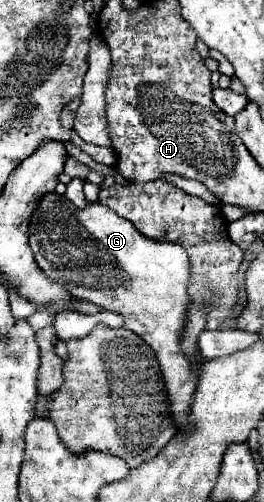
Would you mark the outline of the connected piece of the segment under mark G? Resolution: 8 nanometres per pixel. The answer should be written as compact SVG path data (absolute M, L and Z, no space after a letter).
M55 192L41 200L31 218L29 246L37 266L53 282L67 288L73 298L121 314L125 318L123 328L133 330L153 348L167 386L173 424L179 432L189 430L187 418L197 390L199 366L189 368L189 360L181 352L181 328L185 328L185 312L191 304L187 292L191 268L185 248L145 238L129 220L99 202L79 210Z

